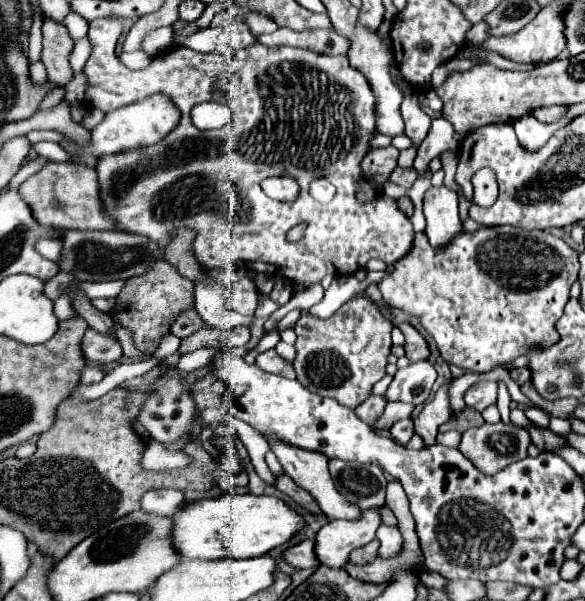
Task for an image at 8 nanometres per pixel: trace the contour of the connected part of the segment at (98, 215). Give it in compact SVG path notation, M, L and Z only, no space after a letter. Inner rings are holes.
M50 161L42 171L28 177L20 185L20 195L32 207L34 217L42 225L56 225L58 229L78 231L116 231L116 221L106 215L100 201L98 177L92 167Z

